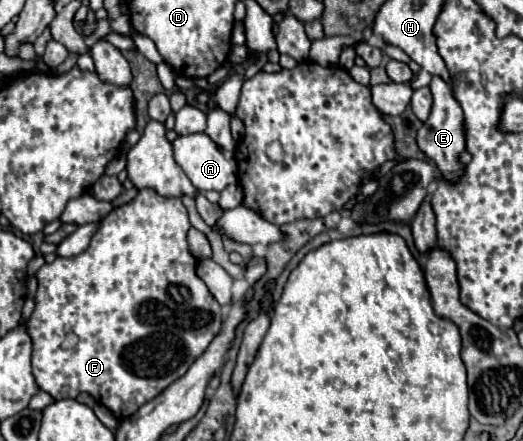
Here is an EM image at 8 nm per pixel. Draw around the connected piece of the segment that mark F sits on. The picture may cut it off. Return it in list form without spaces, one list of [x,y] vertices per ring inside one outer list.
[[[140,189],[134,201],[130,201],[122,207],[116,207],[100,221],[100,227],[94,233],[94,237],[84,253],[80,253],[76,257],[68,257],[68,259],[56,257],[52,263],[44,263],[38,269],[38,273],[36,273],[38,291],[34,297],[36,307],[32,311],[32,317],[28,319],[26,327],[28,327],[28,335],[32,337],[32,375],[42,391],[50,393],[58,401],[74,399],[78,393],[86,391],[98,403],[108,407],[118,421],[122,421],[124,417],[130,417],[132,413],[136,413],[144,403],[158,397],[168,385],[172,385],[176,379],[180,379],[188,371],[188,367],[206,351],[206,347],[216,337],[216,333],[222,325],[222,307],[212,297],[206,283],[196,275],[198,259],[188,251],[188,241],[186,241],[188,229],[190,229],[188,213],[180,199],[166,199],[166,197],[160,197],[152,189]]]

